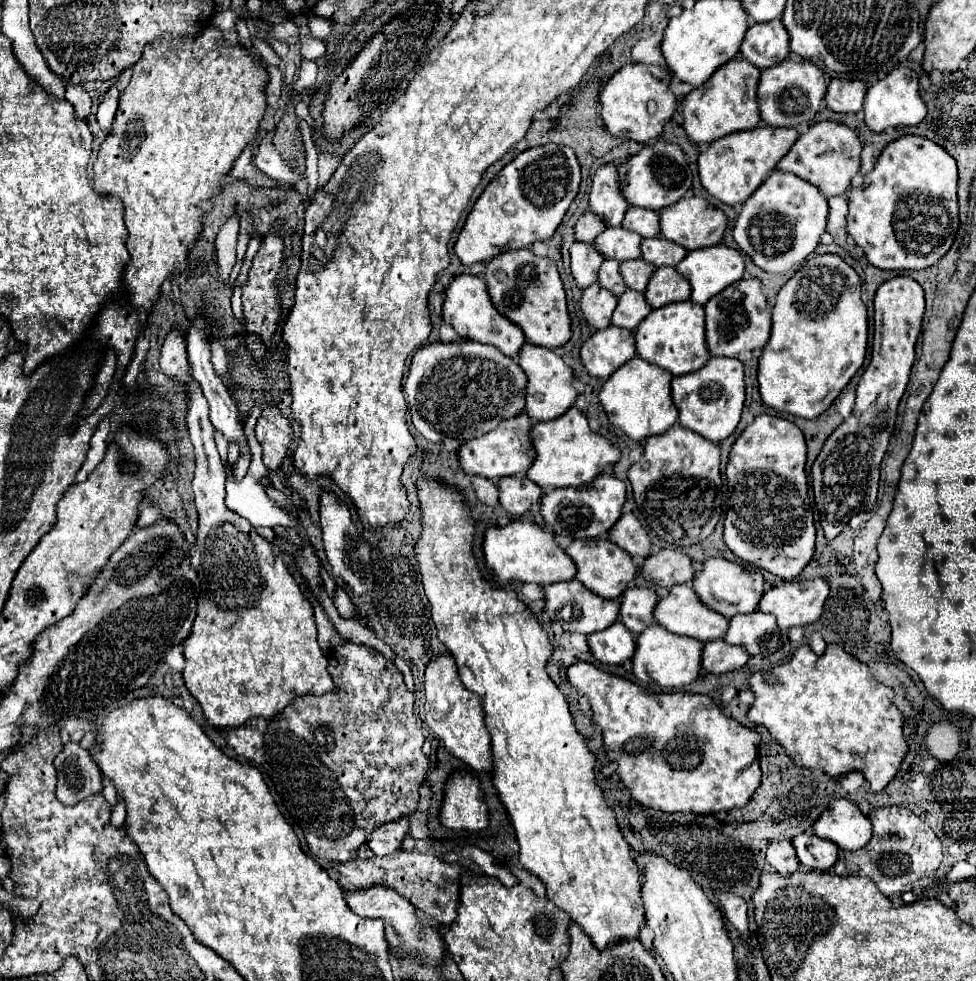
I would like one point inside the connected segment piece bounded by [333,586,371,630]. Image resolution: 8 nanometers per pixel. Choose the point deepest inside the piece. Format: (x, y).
(343, 603)

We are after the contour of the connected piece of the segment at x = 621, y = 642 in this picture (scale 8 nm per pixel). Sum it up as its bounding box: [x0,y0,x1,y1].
[587,620,635,664]

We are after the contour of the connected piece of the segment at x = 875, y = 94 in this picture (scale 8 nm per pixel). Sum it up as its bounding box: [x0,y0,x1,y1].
[863,68,927,132]

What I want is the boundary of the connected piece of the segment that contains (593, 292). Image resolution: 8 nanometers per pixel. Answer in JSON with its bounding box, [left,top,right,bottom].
[581,282,617,332]

